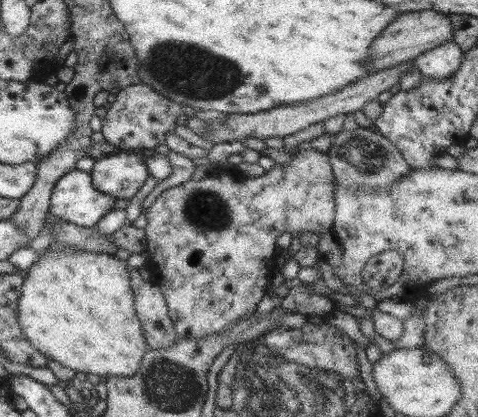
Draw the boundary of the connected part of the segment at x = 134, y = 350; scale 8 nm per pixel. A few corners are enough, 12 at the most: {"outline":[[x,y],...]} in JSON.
{"outline":[[49,252],[25,270],[24,337],[76,372],[149,350],[126,262]]}

